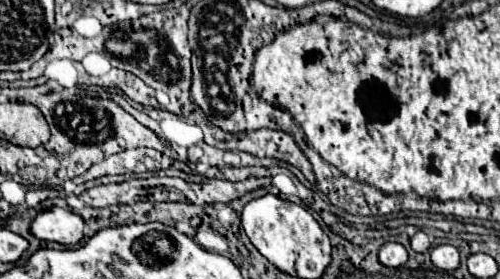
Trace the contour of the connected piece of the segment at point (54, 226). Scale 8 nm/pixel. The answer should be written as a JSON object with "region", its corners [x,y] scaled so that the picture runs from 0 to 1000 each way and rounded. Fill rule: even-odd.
{"region":[[[114,738],[110,753],[78,760],[58,817],[58,832],[78,860],[118,867],[130,882],[154,875],[166,853],[166,824],[170,824],[170,803],[162,774]]]}

